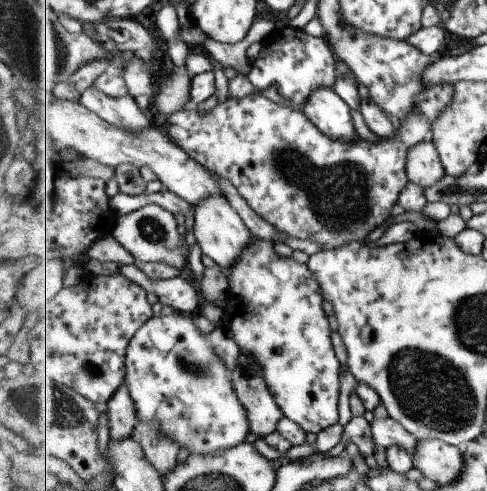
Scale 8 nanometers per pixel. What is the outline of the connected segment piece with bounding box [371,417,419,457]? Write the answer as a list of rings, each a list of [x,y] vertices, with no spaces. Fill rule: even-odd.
[[[389,417],[387,420],[379,420],[375,418],[371,422],[371,430],[375,444],[379,448],[391,448],[391,446],[399,446],[399,448],[407,448],[407,452],[411,456],[417,454],[417,448],[419,448],[419,439],[415,438],[413,434],[405,430],[403,424],[395,422],[393,418]]]

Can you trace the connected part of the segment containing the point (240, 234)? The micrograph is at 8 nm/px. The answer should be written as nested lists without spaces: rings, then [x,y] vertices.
[[[211,196],[199,202],[194,208],[193,233],[204,254],[209,256],[222,269],[231,271],[243,252],[253,246],[255,236],[243,222],[242,216],[231,206],[226,196]]]

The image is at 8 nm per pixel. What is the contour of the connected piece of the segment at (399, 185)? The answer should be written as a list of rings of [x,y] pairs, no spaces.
[[[259,92],[249,94],[249,96],[243,96],[243,98],[228,97],[227,101],[218,104],[209,114],[201,114],[195,107],[186,108],[183,112],[177,112],[177,114],[170,116],[167,124],[168,136],[171,139],[182,149],[186,149],[193,160],[213,170],[213,172],[219,172],[219,176],[231,180],[235,188],[241,193],[241,196],[247,200],[249,206],[251,206],[259,216],[265,218],[271,226],[275,226],[275,228],[283,232],[284,235],[320,243],[322,249],[343,248],[343,246],[353,243],[362,245],[367,236],[371,234],[371,231],[381,226],[381,224],[385,224],[390,216],[398,210],[398,202],[403,189],[410,183],[409,176],[407,176],[408,152],[415,145],[421,144],[423,140],[429,138],[431,128],[433,127],[423,114],[409,114],[407,118],[403,118],[401,126],[396,128],[397,132],[395,132],[395,136],[392,138],[380,138],[381,140],[377,140],[374,143],[365,141],[361,137],[359,137],[359,140],[353,140],[353,142],[345,142],[345,140],[339,142],[339,140],[333,140],[331,136],[323,134],[321,128],[315,126],[299,108],[292,109],[291,107],[287,107],[287,104],[276,104],[273,100],[265,98],[265,96]]]

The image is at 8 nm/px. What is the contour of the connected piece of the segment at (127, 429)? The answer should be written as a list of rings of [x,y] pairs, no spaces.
[[[126,383],[114,394],[105,406],[108,413],[108,432],[110,440],[121,440],[134,435],[138,424],[135,402]]]

